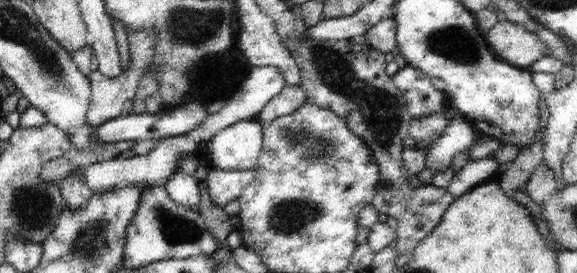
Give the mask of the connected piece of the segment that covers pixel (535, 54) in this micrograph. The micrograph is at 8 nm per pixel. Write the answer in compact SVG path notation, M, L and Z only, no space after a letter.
M508 20L483 31L483 36L497 59L516 68L528 69L538 59L552 54L551 48L537 34Z

